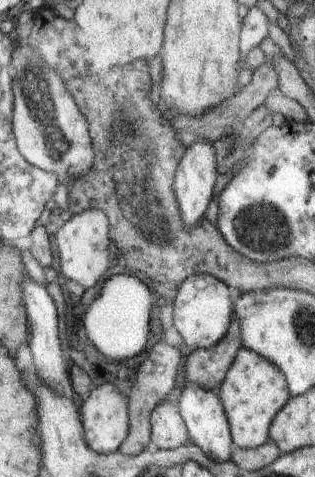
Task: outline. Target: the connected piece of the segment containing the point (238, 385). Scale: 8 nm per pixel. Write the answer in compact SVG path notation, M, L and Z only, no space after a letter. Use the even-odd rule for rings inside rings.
M242 346L219 386L219 400L225 408L233 445L254 449L267 444L273 418L290 398L285 378L277 366Z

